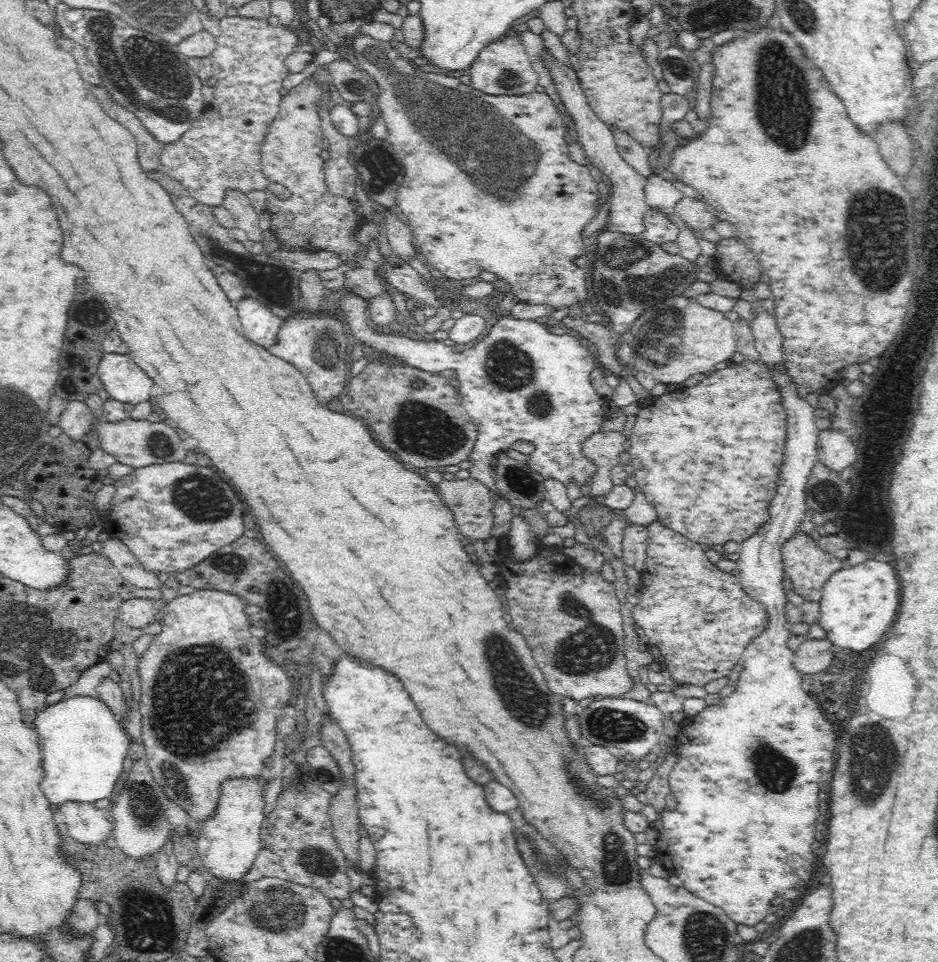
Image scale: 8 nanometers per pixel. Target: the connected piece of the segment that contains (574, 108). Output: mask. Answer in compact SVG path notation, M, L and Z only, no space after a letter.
M545 49L544 54L542 54L542 62L551 72L560 100L564 103L571 120L576 123L573 128L576 131L578 140L583 145L582 149L586 151L586 158L589 164L602 171L607 183L612 186L609 200L611 209L608 210L608 222L614 226L614 231L622 232L622 234L627 234L633 238L640 237L640 234L645 231L644 215L646 214L645 210L648 209L645 201L645 192L643 191L646 179L632 166L628 165L622 159L622 156L618 154L618 148L612 132L591 110L590 104L587 102L586 96L580 84L578 84L576 75L572 72L571 67L556 60L548 52L548 49Z

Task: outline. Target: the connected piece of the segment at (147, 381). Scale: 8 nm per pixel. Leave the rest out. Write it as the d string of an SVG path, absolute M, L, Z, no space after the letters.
M106 352L96 364L96 376L110 399L139 404L151 401L152 379L137 368L129 354Z

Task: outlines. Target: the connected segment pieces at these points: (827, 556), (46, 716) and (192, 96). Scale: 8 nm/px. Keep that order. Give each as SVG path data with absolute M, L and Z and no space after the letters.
M797 531L782 545L782 565L785 574L790 578L794 591L802 596L804 601L817 601L821 598L821 589L825 582L837 569L844 568L842 559L834 557L820 546L820 543L809 537L808 534Z
M60 696L40 708L34 716L34 730L42 738L44 778L40 788L51 804L80 801L94 803L113 798L114 785L123 772L130 737L120 726L117 716L96 696Z
M64 1L56 4L55 11L54 26L66 39L76 41L83 46L87 59L98 72L100 86L110 93L114 103L122 106L124 110L133 112L141 121L142 126L145 126L145 129L162 145L175 144L184 131L188 130L191 124L208 108L208 104L203 98L205 85L188 68L186 56L176 48L176 45L170 43L170 46L166 46L164 40L128 24L118 22L115 14L111 12L72 8Z

